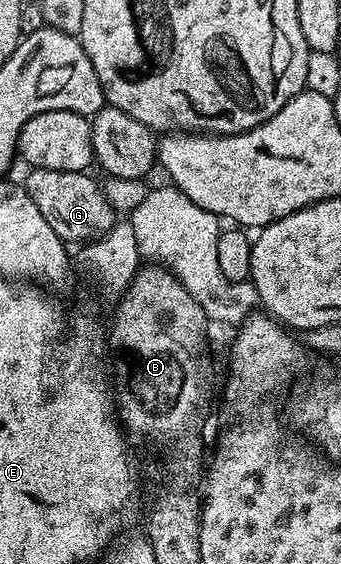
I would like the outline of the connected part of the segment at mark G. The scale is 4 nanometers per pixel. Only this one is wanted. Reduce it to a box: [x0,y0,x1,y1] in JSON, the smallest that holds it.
[24,168,116,242]

